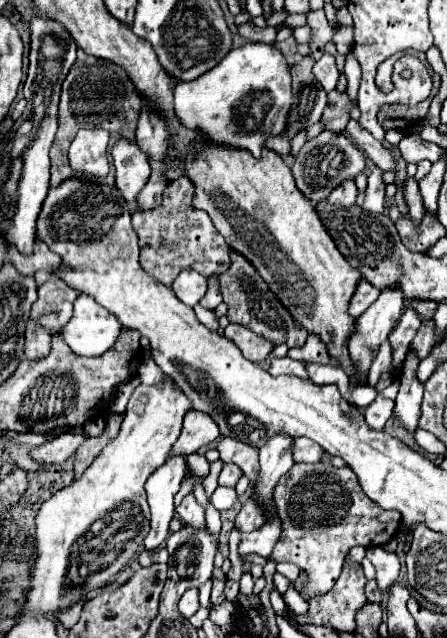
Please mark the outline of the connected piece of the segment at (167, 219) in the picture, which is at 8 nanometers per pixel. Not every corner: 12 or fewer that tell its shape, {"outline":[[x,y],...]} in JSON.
{"outline":[[192,182],[134,210],[140,266],[162,284],[230,268],[222,236],[192,236]]}

